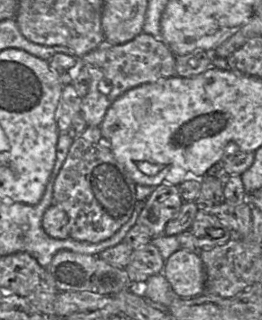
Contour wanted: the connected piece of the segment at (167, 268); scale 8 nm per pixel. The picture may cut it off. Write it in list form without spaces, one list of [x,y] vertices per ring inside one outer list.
[[[180,248],[165,262],[163,275],[180,298],[205,293],[205,267],[198,253]]]

